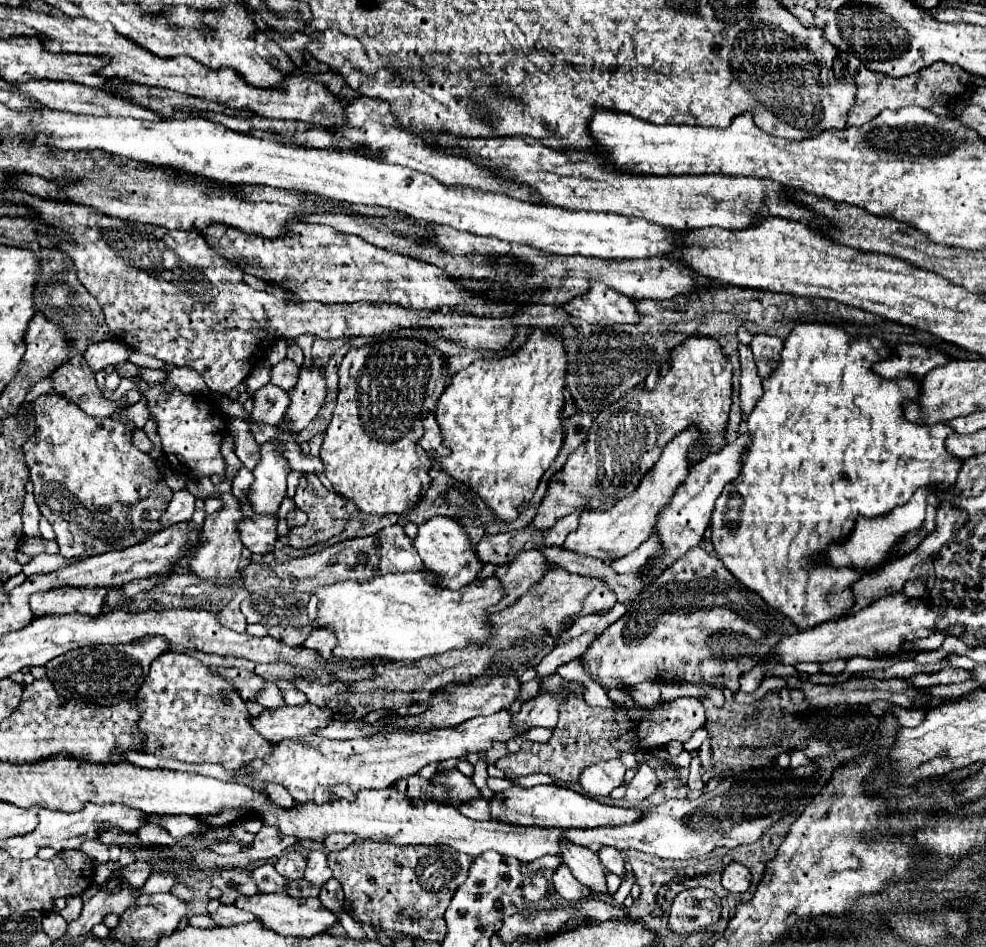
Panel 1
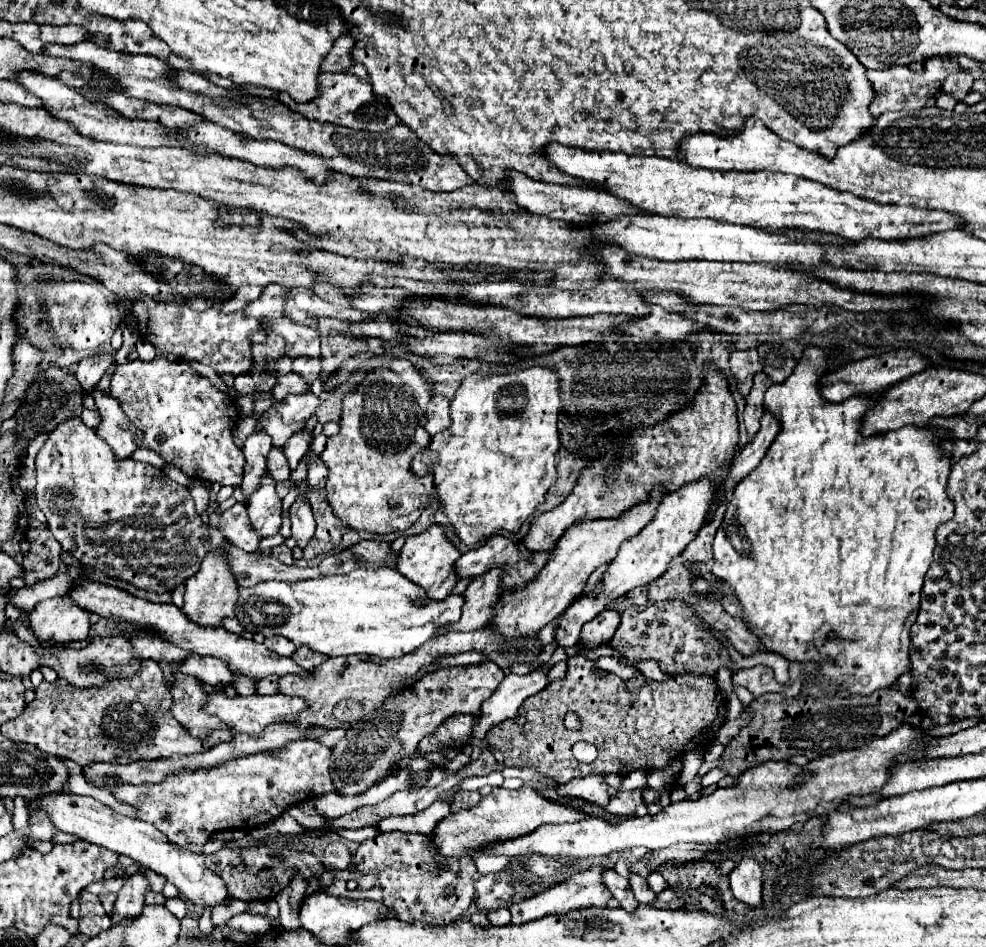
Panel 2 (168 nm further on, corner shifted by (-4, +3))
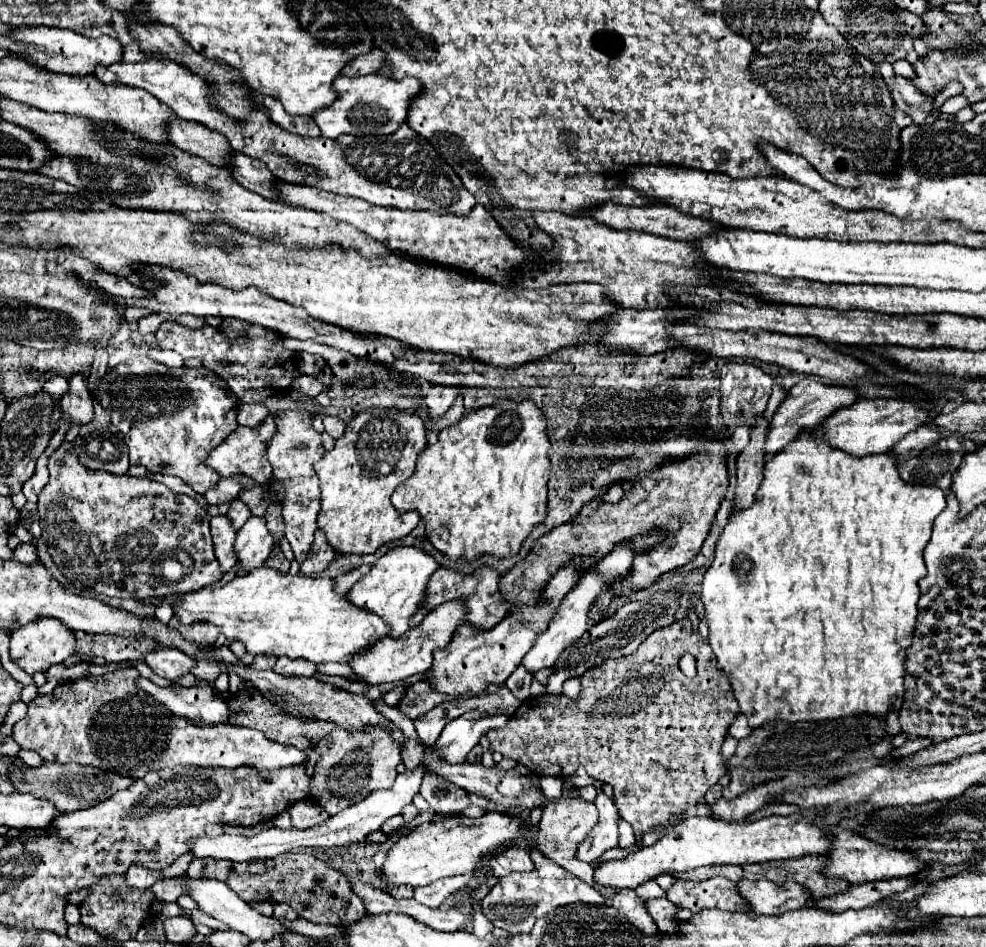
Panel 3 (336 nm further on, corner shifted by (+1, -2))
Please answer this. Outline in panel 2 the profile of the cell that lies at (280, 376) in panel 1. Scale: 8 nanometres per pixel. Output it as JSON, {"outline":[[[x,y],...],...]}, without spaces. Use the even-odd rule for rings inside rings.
{"outline":[[[297,358],[297,360],[293,360],[293,364],[295,364],[295,372],[301,374],[309,384],[313,384],[317,380],[317,376],[321,374],[321,362],[315,358],[309,358],[309,360]]]}

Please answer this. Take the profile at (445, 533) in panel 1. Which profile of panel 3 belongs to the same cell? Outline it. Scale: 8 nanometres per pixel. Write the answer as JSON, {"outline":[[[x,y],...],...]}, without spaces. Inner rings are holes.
{"outline":[[[394,547],[384,557],[380,557],[372,571],[350,589],[350,601],[380,615],[390,625],[390,637],[400,637],[406,633],[412,615],[422,607],[426,583],[438,567],[440,565],[436,559],[418,547]]]}

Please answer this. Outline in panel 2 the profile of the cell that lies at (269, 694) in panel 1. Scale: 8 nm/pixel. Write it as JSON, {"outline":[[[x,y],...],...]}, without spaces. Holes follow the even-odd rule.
{"outline":[[[235,674],[235,684],[231,684],[239,694],[243,694],[243,696],[251,696],[251,694],[255,694],[255,680],[251,680],[251,678],[247,678],[247,676],[239,676],[239,674]]]}

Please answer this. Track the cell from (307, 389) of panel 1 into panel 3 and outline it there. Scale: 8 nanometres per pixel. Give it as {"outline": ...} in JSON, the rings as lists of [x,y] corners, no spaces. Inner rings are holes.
{"outline":[[[268,415],[256,427],[240,425],[230,437],[226,437],[226,441],[222,441],[222,445],[210,451],[210,457],[206,459],[206,463],[214,467],[222,477],[228,477],[232,473],[244,473],[244,475],[252,475],[256,483],[268,483],[272,477],[272,467],[270,463],[266,463],[266,447],[274,437],[274,433],[276,433],[276,415]]]}

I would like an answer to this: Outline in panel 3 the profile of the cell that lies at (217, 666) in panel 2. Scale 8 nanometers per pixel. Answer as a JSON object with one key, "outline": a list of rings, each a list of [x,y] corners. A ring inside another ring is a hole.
{"outline":[[[158,647],[156,651],[148,653],[144,661],[156,675],[166,677],[170,681],[178,681],[180,677],[192,673],[192,669],[196,667],[196,659],[184,655],[182,651],[174,651],[166,647]]]}

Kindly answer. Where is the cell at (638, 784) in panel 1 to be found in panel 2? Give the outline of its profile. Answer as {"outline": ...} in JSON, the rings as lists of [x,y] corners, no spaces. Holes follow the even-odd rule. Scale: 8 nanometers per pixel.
{"outline":[[[633,790],[633,792],[617,792],[615,796],[611,796],[609,804],[605,806],[605,810],[613,816],[635,816],[635,808],[641,804],[641,792]]]}

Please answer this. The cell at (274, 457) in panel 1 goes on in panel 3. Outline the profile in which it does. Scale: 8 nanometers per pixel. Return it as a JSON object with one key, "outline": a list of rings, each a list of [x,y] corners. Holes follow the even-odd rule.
{"outline":[[[252,515],[246,521],[246,525],[238,531],[238,537],[234,543],[234,551],[242,561],[242,569],[246,571],[252,571],[254,567],[264,565],[272,547],[274,547],[274,539],[266,527],[266,519],[256,515]]]}

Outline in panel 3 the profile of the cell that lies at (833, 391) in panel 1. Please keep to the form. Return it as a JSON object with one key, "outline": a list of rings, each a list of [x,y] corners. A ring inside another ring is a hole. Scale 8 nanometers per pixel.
{"outline":[[[814,429],[798,433],[794,441],[788,443],[778,455],[764,463],[764,479],[758,487],[756,499],[750,507],[738,509],[728,517],[728,525],[720,533],[716,543],[716,557],[708,567],[700,599],[706,609],[706,623],[710,629],[708,643],[718,659],[718,667],[726,671],[734,695],[740,703],[740,711],[748,717],[752,727],[760,727],[768,721],[790,717],[790,723],[796,721],[818,721],[818,719],[836,719],[842,715],[870,713],[884,717],[890,709],[900,711],[902,693],[904,693],[904,649],[910,645],[910,633],[918,615],[918,597],[920,587],[918,579],[926,575],[926,565],[922,551],[930,539],[934,519],[946,509],[946,495],[938,487],[912,485],[902,481],[898,473],[898,463],[892,453],[854,457],[840,449],[828,445],[828,441],[818,439]]]}

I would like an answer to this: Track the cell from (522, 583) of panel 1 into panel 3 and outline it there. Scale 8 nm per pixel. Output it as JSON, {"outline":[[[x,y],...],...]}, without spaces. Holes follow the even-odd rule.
{"outline":[[[452,599],[444,605],[438,605],[438,609],[434,609],[432,613],[428,613],[422,623],[414,629],[408,629],[402,637],[392,639],[392,637],[384,637],[380,641],[376,641],[366,653],[358,655],[350,667],[354,671],[356,677],[364,679],[370,685],[382,685],[382,683],[394,683],[394,681],[402,681],[406,677],[412,677],[416,673],[426,673],[426,669],[430,669],[432,659],[434,659],[434,651],[444,649],[454,631],[464,625],[466,621],[466,601],[462,599]]]}

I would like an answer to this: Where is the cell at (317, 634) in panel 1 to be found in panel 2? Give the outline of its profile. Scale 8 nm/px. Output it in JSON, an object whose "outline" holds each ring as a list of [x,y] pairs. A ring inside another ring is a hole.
{"outline":[[[297,648],[297,652],[293,652],[291,658],[305,670],[315,670],[319,664],[323,664],[327,660],[327,656],[317,654],[317,652],[309,650],[309,648]]]}

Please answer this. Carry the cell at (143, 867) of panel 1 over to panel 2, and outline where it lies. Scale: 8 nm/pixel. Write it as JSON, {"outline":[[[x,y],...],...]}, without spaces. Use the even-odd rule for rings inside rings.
{"outline":[[[133,874],[127,880],[127,884],[119,890],[117,902],[115,902],[113,912],[111,912],[111,924],[113,926],[119,924],[119,920],[141,916],[147,886],[149,886],[149,880],[145,876],[141,876],[141,874]]]}

